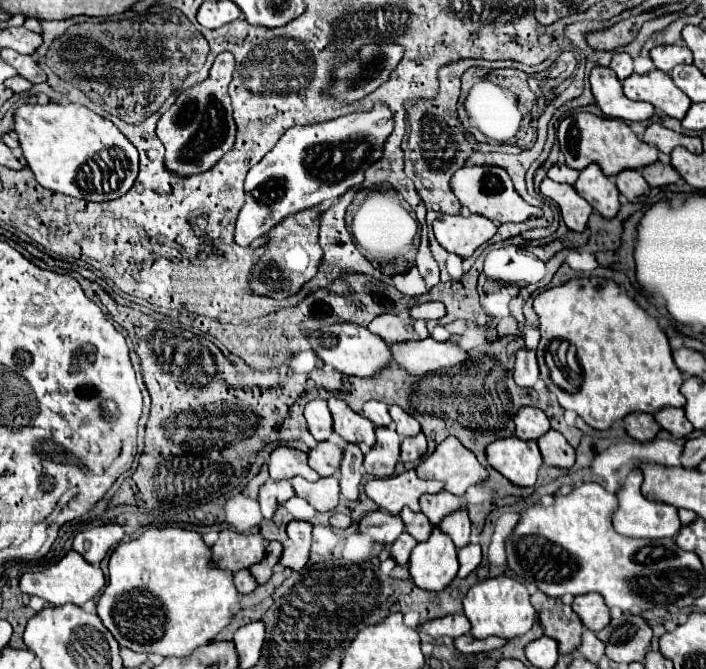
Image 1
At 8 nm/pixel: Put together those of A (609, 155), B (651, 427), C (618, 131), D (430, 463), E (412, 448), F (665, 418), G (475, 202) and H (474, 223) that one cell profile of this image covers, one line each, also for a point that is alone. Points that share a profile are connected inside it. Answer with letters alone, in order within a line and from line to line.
A C
B
D
E
F
G
H

